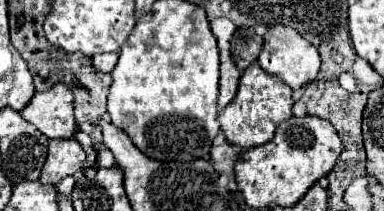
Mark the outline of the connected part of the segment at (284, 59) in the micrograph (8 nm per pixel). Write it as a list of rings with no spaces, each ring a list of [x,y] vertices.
[[[274,25],[264,35],[264,47],[258,57],[258,63],[270,75],[276,75],[292,89],[298,89],[316,79],[318,69],[320,69],[320,55],[316,51],[316,47],[310,41],[306,41],[296,29],[290,29],[286,25]]]

